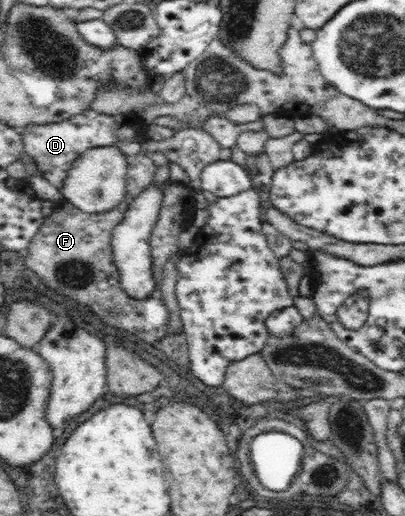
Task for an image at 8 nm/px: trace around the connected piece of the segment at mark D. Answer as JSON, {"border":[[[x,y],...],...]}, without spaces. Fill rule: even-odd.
{"border":[[[88,108],[62,122],[30,125],[24,127],[21,131],[24,152],[33,158],[38,172],[56,188],[60,189],[72,168],[73,162],[80,158],[80,154],[84,154],[88,149],[112,146],[118,144],[118,142],[124,142],[124,140],[136,142],[140,138],[140,142],[142,142],[144,141],[141,140],[144,130],[147,130],[147,125],[135,112],[107,115]]]}

